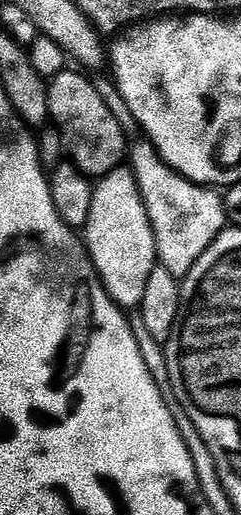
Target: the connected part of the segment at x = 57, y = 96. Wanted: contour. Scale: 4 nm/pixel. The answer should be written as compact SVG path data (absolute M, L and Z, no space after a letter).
M66 68L59 76L48 79L49 118L61 129L65 142L69 145L68 157L91 180L106 178L113 170L126 161L127 143L125 130L117 119L115 111L109 107L101 90L77 68Z

